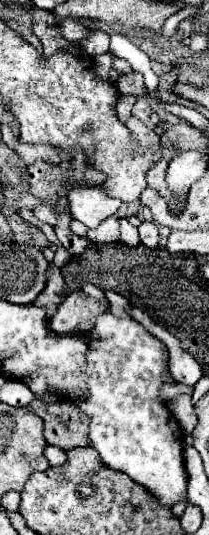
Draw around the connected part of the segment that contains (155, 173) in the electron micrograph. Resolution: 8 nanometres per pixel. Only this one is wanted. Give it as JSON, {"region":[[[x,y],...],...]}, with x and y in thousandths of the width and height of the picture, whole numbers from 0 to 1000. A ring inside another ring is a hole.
{"region":[[[770,297],[770,301],[761,301],[761,305],[713,320],[713,327],[703,327],[703,342],[713,342],[713,350],[751,353],[751,357],[789,368],[789,376],[809,379],[818,361],[809,361],[799,342],[789,342],[789,316],[799,316],[799,301]]]}

